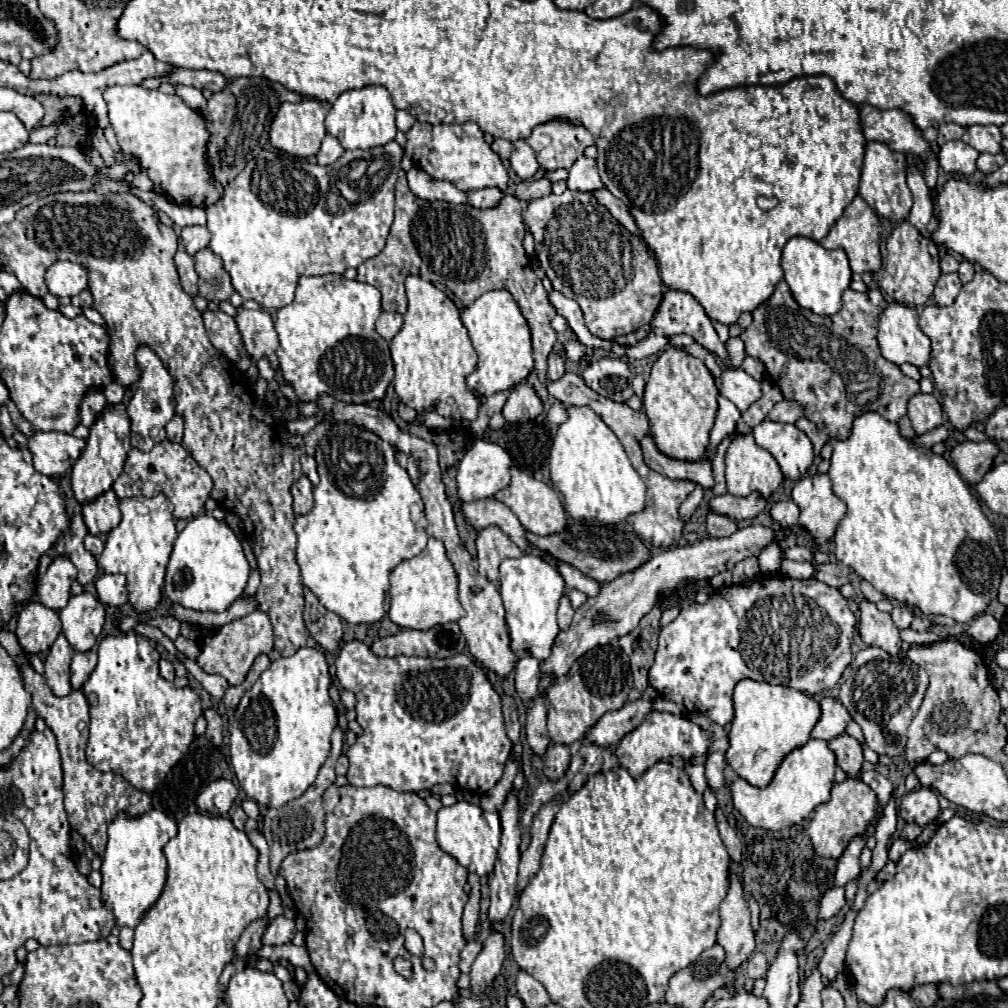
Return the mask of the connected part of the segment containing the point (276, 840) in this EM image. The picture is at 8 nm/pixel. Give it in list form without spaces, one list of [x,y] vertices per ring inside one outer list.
[[[340,726],[334,728],[332,732],[332,750],[328,760],[324,762],[324,766],[320,768],[320,774],[316,778],[316,782],[296,800],[280,806],[280,808],[268,808],[268,812],[262,816],[262,826],[260,832],[264,834],[266,842],[270,844],[270,870],[276,876],[280,870],[282,860],[298,850],[308,850],[308,848],[316,848],[320,844],[320,840],[324,838],[324,806],[322,806],[322,796],[326,792],[328,786],[334,784],[336,774],[334,774],[334,764],[338,760],[338,756],[342,754],[342,744],[344,744],[344,730]]]

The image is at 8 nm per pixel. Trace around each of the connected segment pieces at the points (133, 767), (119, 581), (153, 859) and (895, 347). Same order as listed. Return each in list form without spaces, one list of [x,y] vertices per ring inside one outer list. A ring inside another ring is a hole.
[[[106,636],[98,646],[98,664],[82,686],[90,706],[90,740],[86,748],[88,762],[102,772],[112,770],[122,774],[132,786],[144,792],[152,792],[174,768],[174,764],[188,752],[194,740],[194,722],[198,716],[202,716],[200,696],[188,686],[176,688],[172,682],[164,680],[158,670],[158,660],[160,654],[144,636]]]
[[[102,574],[96,578],[98,600],[106,606],[122,606],[128,602],[126,578],[122,574]]]
[[[150,810],[138,818],[126,818],[120,814],[108,826],[108,844],[100,870],[102,896],[118,926],[136,928],[136,924],[144,920],[148,908],[160,898],[167,877],[167,861],[162,848],[176,836],[176,828],[176,822],[158,810]]]
[[[892,302],[878,316],[878,344],[882,356],[892,364],[910,362],[926,366],[930,360],[930,338],[918,326],[918,312],[910,306]]]

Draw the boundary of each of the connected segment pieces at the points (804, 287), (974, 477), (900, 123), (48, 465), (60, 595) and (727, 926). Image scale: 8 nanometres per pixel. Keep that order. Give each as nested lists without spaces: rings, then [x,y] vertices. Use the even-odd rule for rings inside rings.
[[[794,236],[786,242],[782,248],[782,270],[784,280],[790,286],[790,292],[794,300],[802,306],[812,310],[818,316],[832,316],[840,310],[842,292],[850,286],[850,264],[846,258],[846,252],[842,248],[836,250],[824,250],[818,242],[802,236]]]
[[[992,440],[984,442],[962,442],[952,448],[952,460],[960,472],[960,476],[970,484],[978,484],[984,474],[994,466],[994,458],[1000,452],[1000,446]]]
[[[870,104],[860,106],[860,122],[862,122],[862,132],[866,140],[876,140],[888,144],[888,148],[896,152],[910,152],[918,154],[920,158],[930,158],[934,156],[928,142],[922,138],[922,132],[912,124],[912,120],[900,112],[900,110],[884,110],[880,112],[880,120],[874,126],[864,124],[864,116],[872,112],[874,108]]]
[[[34,432],[28,440],[28,448],[34,454],[34,468],[52,478],[60,478],[72,468],[84,444],[86,440],[64,432]]]
[[[58,556],[38,582],[38,590],[36,590],[38,602],[58,612],[68,602],[70,586],[74,580],[76,580],[74,564],[68,558]]]
[[[728,894],[720,904],[722,926],[718,930],[718,944],[726,950],[726,962],[730,968],[740,964],[756,948],[755,933],[750,926],[750,910],[742,894]]]

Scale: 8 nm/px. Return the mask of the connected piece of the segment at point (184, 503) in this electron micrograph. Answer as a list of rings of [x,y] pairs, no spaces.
[[[164,440],[156,444],[150,452],[140,452],[132,448],[128,452],[122,474],[112,484],[112,490],[116,492],[120,500],[132,498],[132,496],[152,498],[156,494],[164,494],[174,504],[174,518],[188,520],[188,518],[194,518],[204,508],[204,502],[210,498],[212,478],[202,466],[198,466],[198,462],[180,444],[172,444]]]

